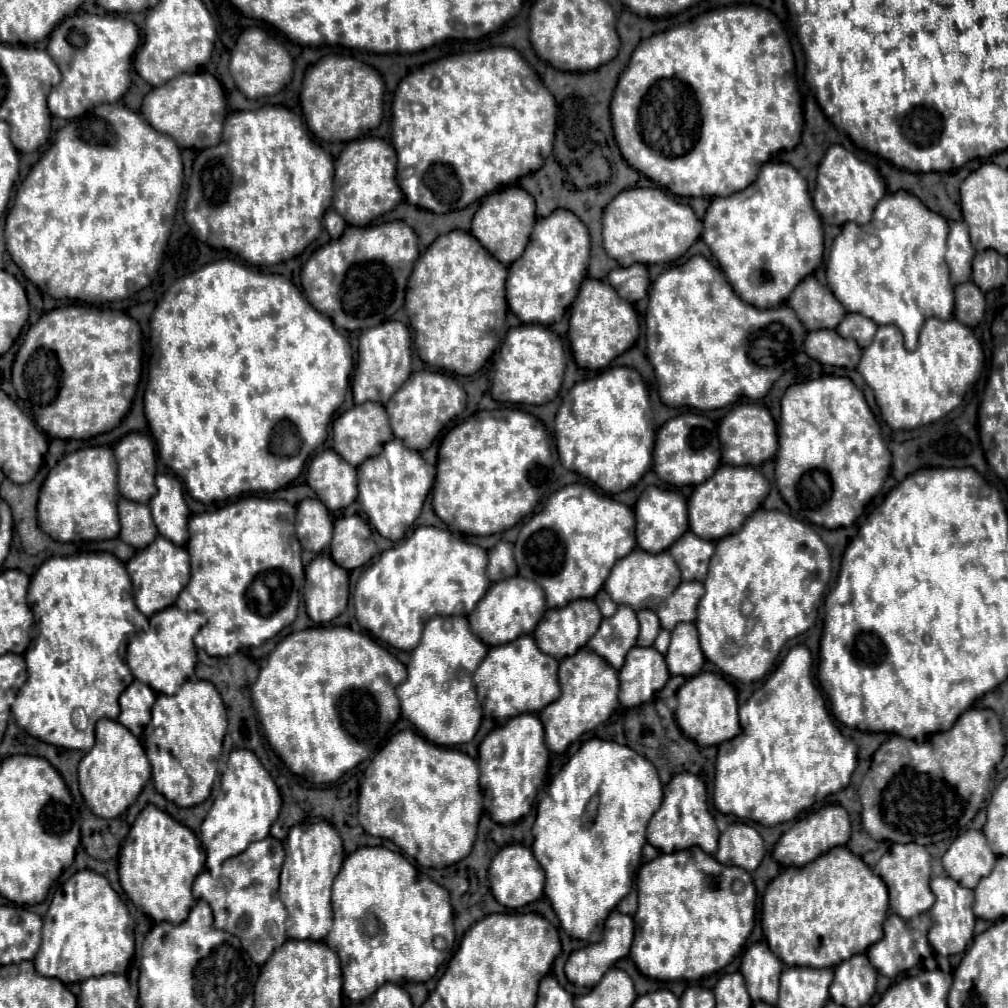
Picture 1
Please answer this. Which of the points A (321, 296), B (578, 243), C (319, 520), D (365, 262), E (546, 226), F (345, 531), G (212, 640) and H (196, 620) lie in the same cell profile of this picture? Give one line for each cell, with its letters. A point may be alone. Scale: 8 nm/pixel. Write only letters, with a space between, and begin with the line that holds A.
A D
B E
C
F
G
H

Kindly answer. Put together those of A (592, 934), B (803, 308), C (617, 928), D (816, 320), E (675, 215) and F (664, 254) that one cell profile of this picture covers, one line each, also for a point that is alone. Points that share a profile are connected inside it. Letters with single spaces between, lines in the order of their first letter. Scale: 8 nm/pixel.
A
B D
C
E F

